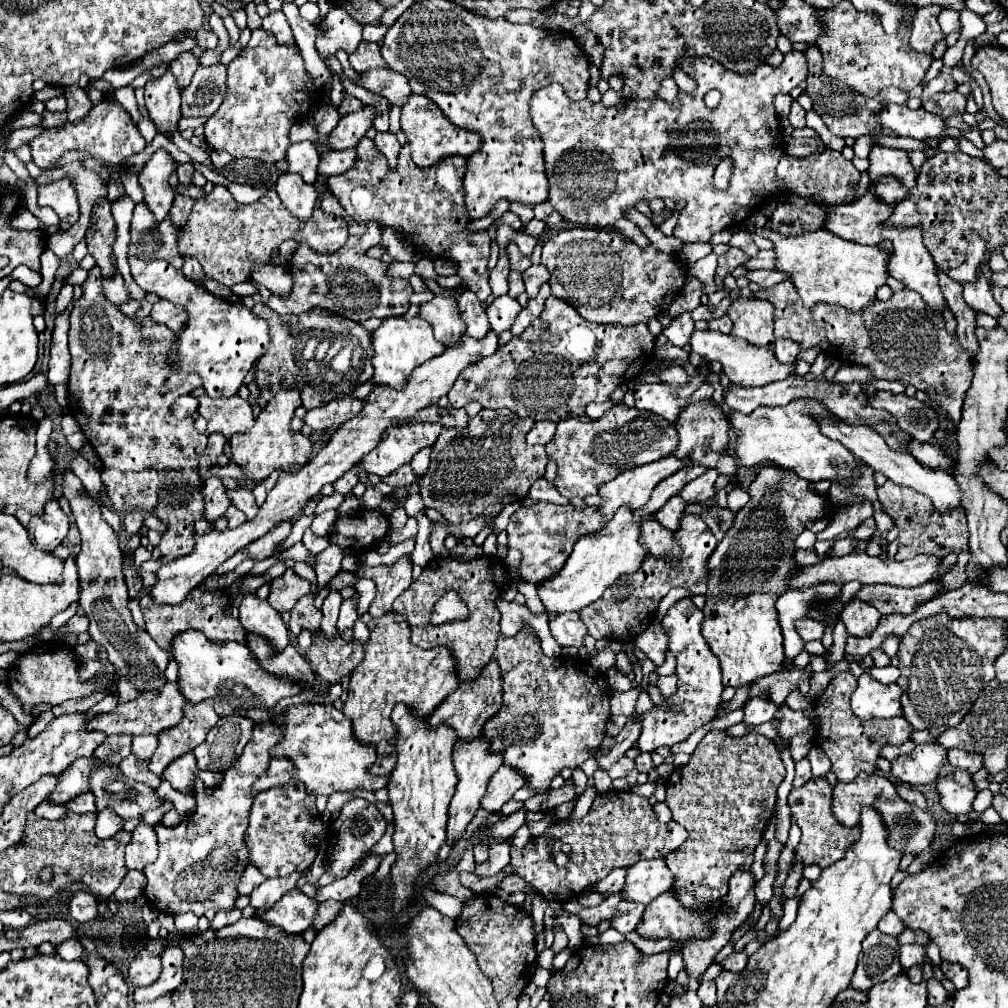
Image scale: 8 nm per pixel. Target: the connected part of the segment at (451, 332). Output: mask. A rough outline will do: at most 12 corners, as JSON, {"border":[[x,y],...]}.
{"border":[[435,297],[419,317],[435,339],[457,347],[467,329],[455,297]]}

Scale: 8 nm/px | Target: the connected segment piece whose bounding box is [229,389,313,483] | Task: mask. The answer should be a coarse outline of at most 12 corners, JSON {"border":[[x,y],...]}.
{"border":[[279,391],[229,439],[249,481],[307,465],[313,443],[289,421],[299,391]]}

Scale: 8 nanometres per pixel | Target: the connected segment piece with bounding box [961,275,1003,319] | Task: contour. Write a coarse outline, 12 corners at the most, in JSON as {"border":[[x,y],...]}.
{"border":[[985,275],[963,285],[963,299],[979,313],[1003,315]]}

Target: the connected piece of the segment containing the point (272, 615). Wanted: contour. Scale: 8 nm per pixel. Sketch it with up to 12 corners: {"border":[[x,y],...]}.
{"border":[[245,593],[239,621],[265,637],[271,651],[289,645],[283,619],[267,601]]}

